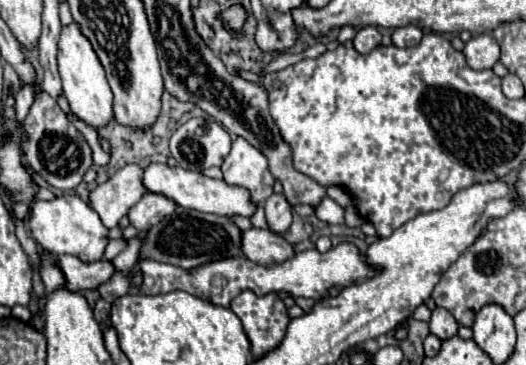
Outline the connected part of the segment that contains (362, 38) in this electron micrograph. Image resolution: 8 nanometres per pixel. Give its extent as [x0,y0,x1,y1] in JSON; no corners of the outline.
[352,26,382,54]

